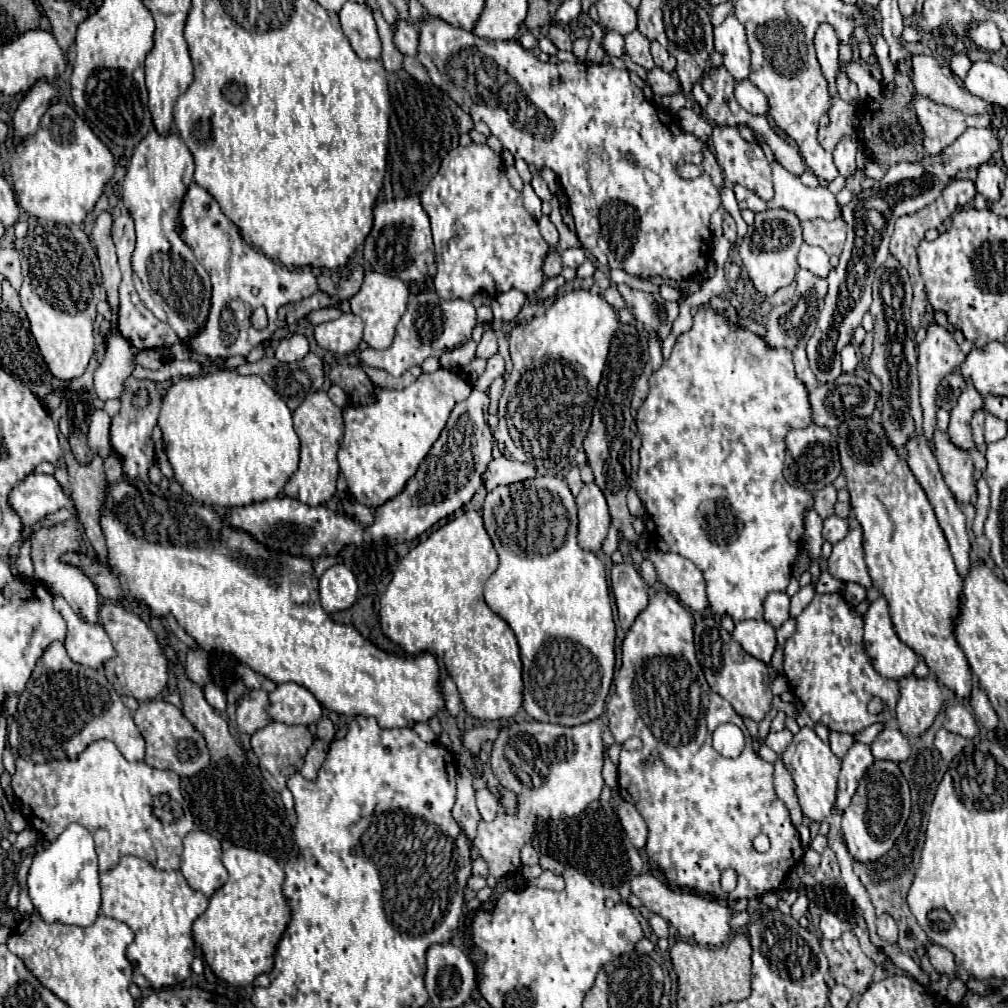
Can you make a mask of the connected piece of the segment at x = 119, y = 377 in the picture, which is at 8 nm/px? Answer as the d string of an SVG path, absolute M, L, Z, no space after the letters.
M111 332L103 362L94 373L94 391L103 401L119 399L123 392L123 380L135 368L135 354L131 344L119 334Z

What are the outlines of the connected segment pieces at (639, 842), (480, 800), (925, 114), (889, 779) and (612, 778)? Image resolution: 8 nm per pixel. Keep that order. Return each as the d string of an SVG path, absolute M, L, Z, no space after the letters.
M623 802L619 806L619 820L623 824L623 830L625 834L629 836L631 844L641 850L645 844L647 844L647 824L645 820L641 818L641 814L635 810L633 804L627 804Z
M487 788L477 790L477 806L479 806L481 818L483 818L485 822L495 820L495 816L503 810L499 796L497 796L497 794L493 794L493 792L489 792Z
M915 94L911 98L911 110L923 126L923 148L927 156L941 154L951 146L969 126L991 126L993 114L983 112L979 116L963 114L951 106L933 102L931 98Z
M873 762L873 766L861 778L851 806L843 812L841 832L849 854L863 864L875 862L881 856L885 856L893 848L895 840L901 836L909 812L909 784L903 778L899 766L895 762Z
M605 754L605 766L603 766L603 778L605 778L605 784L611 788L611 790L617 790L618 788L618 769L617 766L611 764L611 760L607 758Z

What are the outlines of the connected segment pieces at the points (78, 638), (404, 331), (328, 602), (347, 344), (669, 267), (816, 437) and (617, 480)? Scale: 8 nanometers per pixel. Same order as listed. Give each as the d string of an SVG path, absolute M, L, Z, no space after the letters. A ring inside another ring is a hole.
M53 596L53 604L67 622L65 650L73 662L89 668L101 668L107 658L115 656L111 640L101 624L83 622L61 596Z
M421 292L413 296L407 304L407 312L397 324L395 340L387 350L375 350L365 348L359 356L369 366L383 368L393 376L401 376L411 366L421 366L425 358L429 356L441 356L445 350L451 350L455 346L461 346L471 338L471 330L475 328L475 308L471 302L465 300L443 300L435 292Z
M335 564L319 578L321 606L327 614L347 610L357 598L357 580L349 568Z
M343 312L337 320L323 322L313 330L315 340L321 348L331 354L349 354L353 352L363 336L363 322L351 312Z
M431 16L419 20L417 60L427 68L431 82L439 90L449 94L463 110L467 110L467 114L473 118L473 122L485 122L489 126L491 134L495 134L501 140L505 150L509 150L517 158L523 158L527 164L533 164L535 168L547 166L547 168L551 168L555 172L559 184L563 186L563 190L567 194L569 208L571 208L571 214L573 214L573 220L575 220L575 232L577 232L583 248L589 250L599 262L601 262L601 252L603 252L603 254L607 254L609 268L621 268L633 278L663 276L663 278L671 278L671 280L685 280L689 276L695 276L697 272L699 274L705 272L709 256L711 256L711 240L713 240L713 234L711 234L711 228L709 228L709 218L721 206L721 198L719 198L719 192L717 192L715 184L711 182L709 174L701 174L697 180L683 180L683 178L679 178L675 174L675 168L679 164L689 162L689 164L699 166L703 162L703 156L701 156L703 142L699 138L683 132L679 128L679 120L675 116L671 116L669 112L663 114L651 102L647 102L645 96L643 96L643 90L637 88L631 82L627 70L619 70L613 64L605 64L605 66L601 66L601 64L581 64L581 62L579 64L569 64L569 62L561 62L561 64L547 62L547 64L543 64L533 52L525 50L517 40L497 42L497 40L489 40L489 38L479 38L473 32L455 28L455 26L447 24L447 22L443 22L439 18L431 18ZM625 152L633 154L633 160L635 160L633 164L629 164L623 158Z
M811 424L809 428L803 428L803 430L791 430L785 442L787 442L787 454L785 454L783 476L787 482L791 482L791 486L803 488L807 492L817 492L823 486L833 484L833 480L841 474L839 452L837 452L833 434L827 428Z
M621 324L613 342L611 342L609 360L607 360L607 366L603 370L603 378L599 384L599 394L597 394L597 402L593 408L593 422L591 422L591 428L583 440L583 450L587 454L587 462L589 462L591 470L595 474L595 484L603 490L603 494L607 498L611 522L613 522L613 526L617 526L617 530L629 542L635 542L637 534L631 526L633 518L631 518L627 504L625 504L625 496L629 490L629 478L625 476L619 452L627 452L629 442L631 442L631 422L633 422L631 394L633 394L635 378L641 376L647 356L649 356L647 354L647 336L641 334L635 326Z

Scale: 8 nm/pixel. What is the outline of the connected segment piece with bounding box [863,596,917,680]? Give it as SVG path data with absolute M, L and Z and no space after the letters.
M883 596L877 598L865 614L863 642L875 670L881 676L899 680L907 674L913 674L913 668L917 666L917 654L899 640L891 624L887 600Z

